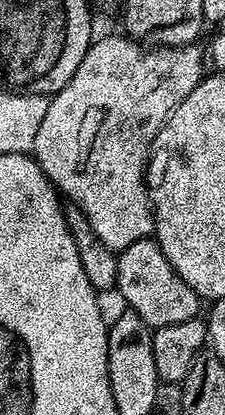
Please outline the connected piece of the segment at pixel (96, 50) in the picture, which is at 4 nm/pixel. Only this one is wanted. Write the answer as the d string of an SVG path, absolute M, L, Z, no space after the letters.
M128 35L120 36L98 36L93 44L89 46L87 55L83 55L83 63L79 63L75 75L71 75L69 82L58 93L52 94L47 107L47 115L43 115L43 124L41 124L39 132L35 135L35 143L31 150L32 156L37 158L39 167L47 175L47 179L53 185L53 188L59 191L62 198L74 201L81 208L83 215L87 215L87 223L91 223L91 231L95 231L95 235L99 235L99 239L103 239L103 243L107 243L107 247L114 251L131 247L131 243L139 243L139 239L149 237L154 232L155 210L149 200L147 188L149 155L153 151L153 144L159 135L159 131L165 126L167 119L175 111L175 107L179 107L179 103L183 103L183 99L187 99L187 95L191 95L191 91L195 91L195 87L207 73L207 70L201 66L203 49L200 49L200 44L146 47L142 42L135 41Z

